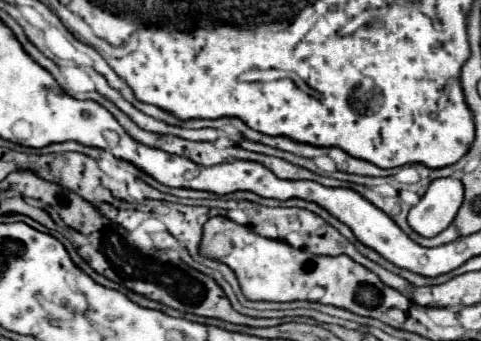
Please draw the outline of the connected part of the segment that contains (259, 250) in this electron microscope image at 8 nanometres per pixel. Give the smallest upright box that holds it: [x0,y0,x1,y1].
[201,216,413,318]

